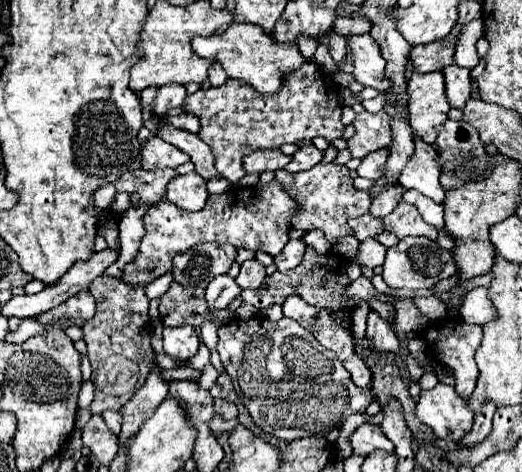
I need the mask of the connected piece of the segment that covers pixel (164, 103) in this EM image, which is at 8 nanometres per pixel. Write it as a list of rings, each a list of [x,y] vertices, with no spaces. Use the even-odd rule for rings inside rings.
[[[170,84],[170,86],[158,88],[156,98],[154,98],[154,114],[166,114],[170,108],[182,106],[184,98],[186,98],[184,86]]]

